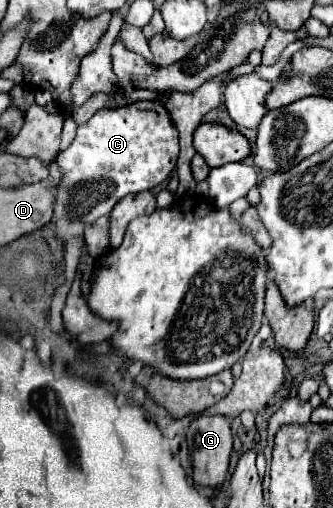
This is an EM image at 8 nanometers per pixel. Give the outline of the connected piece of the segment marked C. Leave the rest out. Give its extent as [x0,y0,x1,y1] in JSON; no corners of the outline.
[53,101,177,241]

